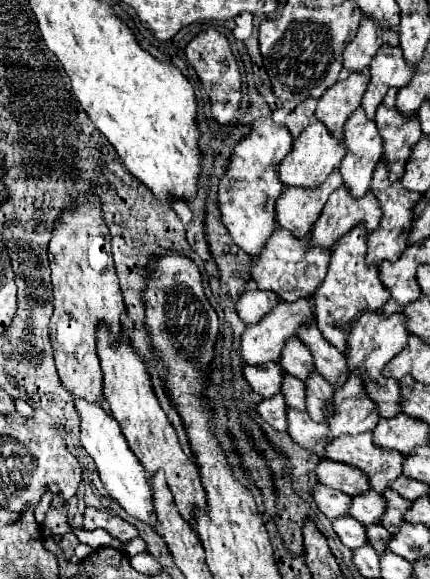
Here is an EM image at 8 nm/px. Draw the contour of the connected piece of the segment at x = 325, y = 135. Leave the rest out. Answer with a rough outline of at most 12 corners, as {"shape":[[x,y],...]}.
{"shape":[[321,121],[293,141],[279,181],[315,189],[343,159]]}

